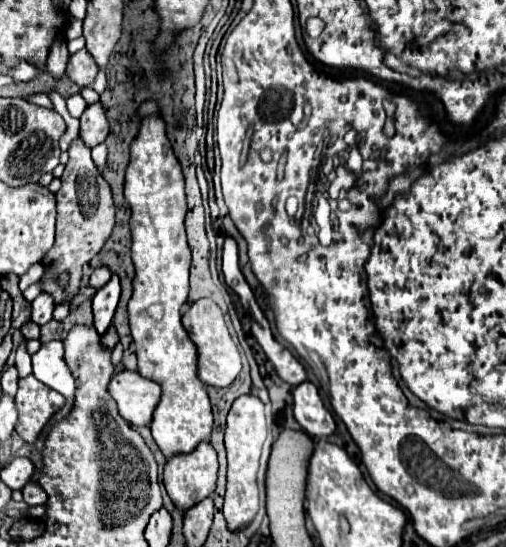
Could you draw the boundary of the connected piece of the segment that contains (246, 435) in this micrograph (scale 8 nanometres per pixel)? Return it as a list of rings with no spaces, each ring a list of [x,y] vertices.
[[[240,395],[228,413],[226,419],[226,453],[228,453],[228,489],[224,497],[224,517],[230,531],[238,531],[242,525],[248,525],[258,511],[258,487],[256,487],[256,471],[258,459],[262,451],[262,443],[266,439],[268,427],[264,417],[264,403],[252,395]]]

